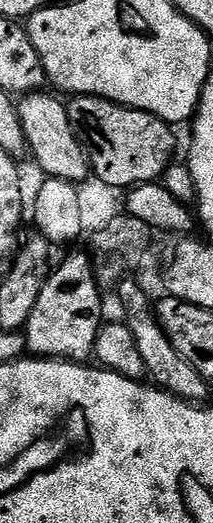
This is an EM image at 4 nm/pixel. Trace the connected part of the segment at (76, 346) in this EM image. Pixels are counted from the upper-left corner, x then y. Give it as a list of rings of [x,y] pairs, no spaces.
[[[71,254],[47,275],[47,283],[33,304],[33,316],[25,327],[27,349],[41,358],[86,363],[94,355],[95,341],[103,314],[101,287],[95,279],[95,267],[86,254]]]

